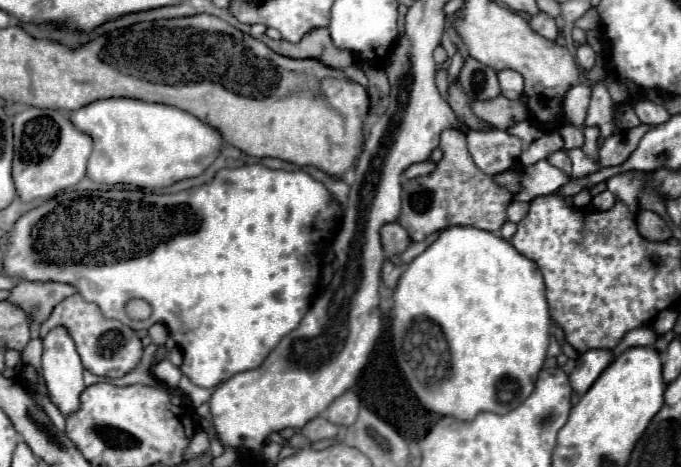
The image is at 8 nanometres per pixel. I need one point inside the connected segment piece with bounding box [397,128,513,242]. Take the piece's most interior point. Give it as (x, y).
(456, 193)

